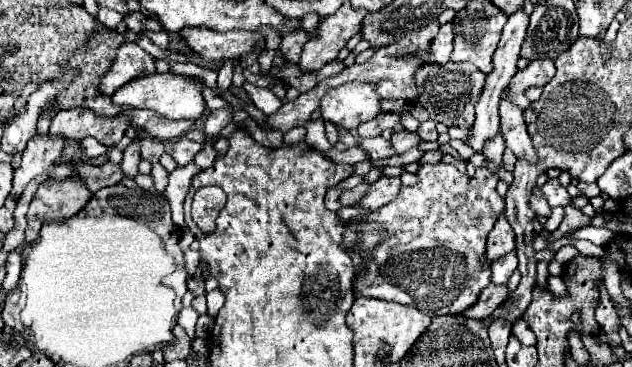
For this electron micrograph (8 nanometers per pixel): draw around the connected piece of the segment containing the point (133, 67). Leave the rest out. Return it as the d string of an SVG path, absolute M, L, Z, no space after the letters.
M127 42L117 50L117 58L115 58L111 70L103 76L99 88L103 94L111 96L111 94L115 94L115 90L119 90L131 78L147 76L153 72L155 72L153 56L149 52L145 52L141 46Z

